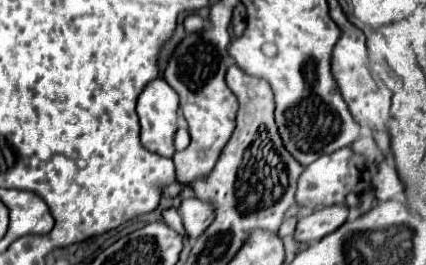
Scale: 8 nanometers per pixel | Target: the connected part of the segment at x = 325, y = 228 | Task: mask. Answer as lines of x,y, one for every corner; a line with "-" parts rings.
339,204
339,206
321,206
303,216
297,222
293,238
297,242
311,244
315,240
321,240
325,234
335,232
349,216
349,206

